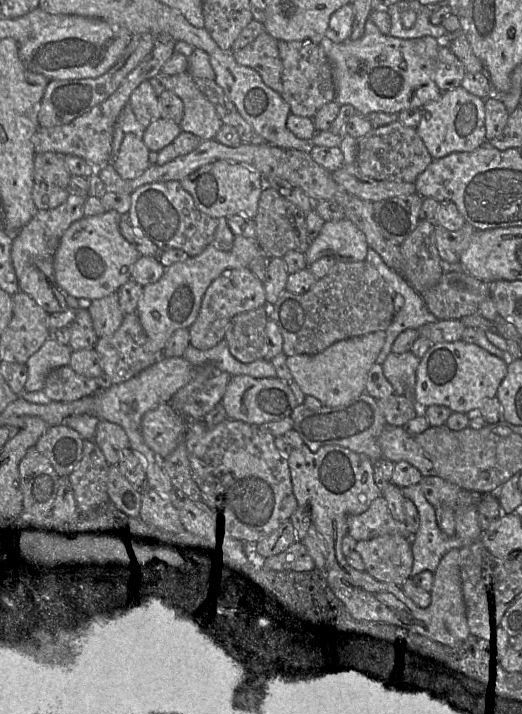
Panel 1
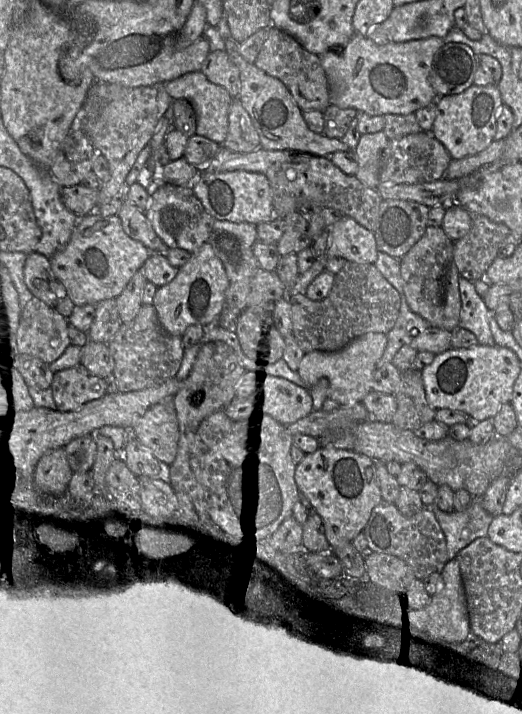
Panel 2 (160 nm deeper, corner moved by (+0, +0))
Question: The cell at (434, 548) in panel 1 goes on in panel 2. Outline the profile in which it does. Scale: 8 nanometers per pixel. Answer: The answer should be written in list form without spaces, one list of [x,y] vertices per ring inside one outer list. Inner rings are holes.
[[[474,499],[464,511],[451,513],[440,510],[436,505],[432,510],[446,539],[448,559],[479,537],[485,537],[494,518],[482,506],[480,499]]]

